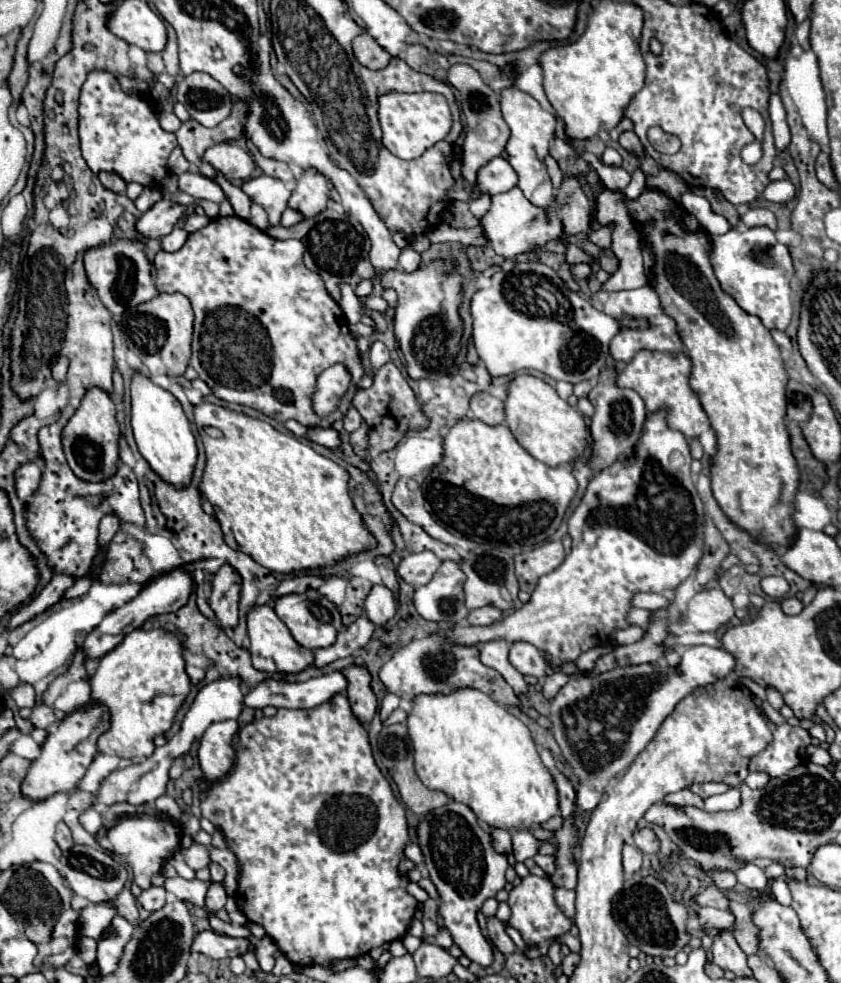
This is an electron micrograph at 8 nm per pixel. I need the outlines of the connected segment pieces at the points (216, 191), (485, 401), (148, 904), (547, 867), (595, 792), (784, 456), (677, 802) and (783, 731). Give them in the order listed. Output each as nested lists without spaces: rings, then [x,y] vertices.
[[[183,172],[179,176],[179,188],[187,194],[191,194],[193,198],[205,198],[205,200],[213,200],[213,202],[221,202],[225,198],[223,190],[219,188],[219,184],[215,184],[213,180],[205,178],[199,172]]]
[[[477,392],[471,398],[471,412],[475,418],[483,420],[485,424],[503,424],[505,422],[503,402],[487,392]]]
[[[151,886],[139,894],[137,902],[149,912],[157,912],[165,906],[165,896],[167,896],[167,892],[163,886]]]
[[[555,854],[553,855],[541,855],[534,856],[535,863],[543,869],[547,874],[551,875],[555,872]]]
[[[691,646],[683,652],[681,662],[677,666],[669,666],[667,662],[653,662],[653,664],[635,664],[635,666],[617,666],[613,670],[607,670],[597,676],[589,674],[575,674],[551,700],[551,732],[561,748],[563,758],[571,766],[573,774],[579,776],[579,788],[575,798],[577,810],[595,808],[601,802],[605,786],[621,776],[621,772],[635,760],[635,756],[645,750],[645,746],[651,742],[651,738],[657,734],[661,722],[673,712],[675,704],[685,698],[689,692],[693,692],[699,686],[713,684],[721,678],[725,678],[735,666],[735,658],[721,650],[711,646]]]
[[[645,188],[639,194],[639,198],[625,200],[625,204],[631,220],[635,222],[637,230],[645,236],[643,240],[655,256],[653,276],[649,278],[649,282],[661,300],[663,312],[677,322],[677,332],[693,364],[689,386],[699,396],[701,406],[709,416],[711,428],[715,430],[719,440],[719,452],[711,460],[713,494],[731,522],[757,536],[761,542],[777,542],[779,546],[787,546],[795,530],[791,514],[795,510],[793,500],[799,484],[799,472],[789,448],[789,434],[785,428],[787,372],[783,368],[779,346],[775,344],[771,330],[763,326],[761,318],[745,312],[735,302],[735,298],[721,288],[713,272],[713,264],[709,260],[709,234],[703,228],[693,232],[685,230],[685,216],[675,204],[675,200],[671,200],[661,190]]]
[[[685,788],[681,792],[675,792],[675,794],[667,794],[663,798],[663,804],[671,804],[671,806],[679,806],[679,808],[683,808],[683,806],[703,808],[703,800],[697,794],[693,794],[689,788]]]
[[[765,716],[773,740],[765,746],[763,752],[751,758],[749,772],[765,772],[771,778],[789,774],[795,766],[801,764],[801,756],[805,756],[805,748],[811,744],[811,736],[801,726],[791,724],[773,724]]]

